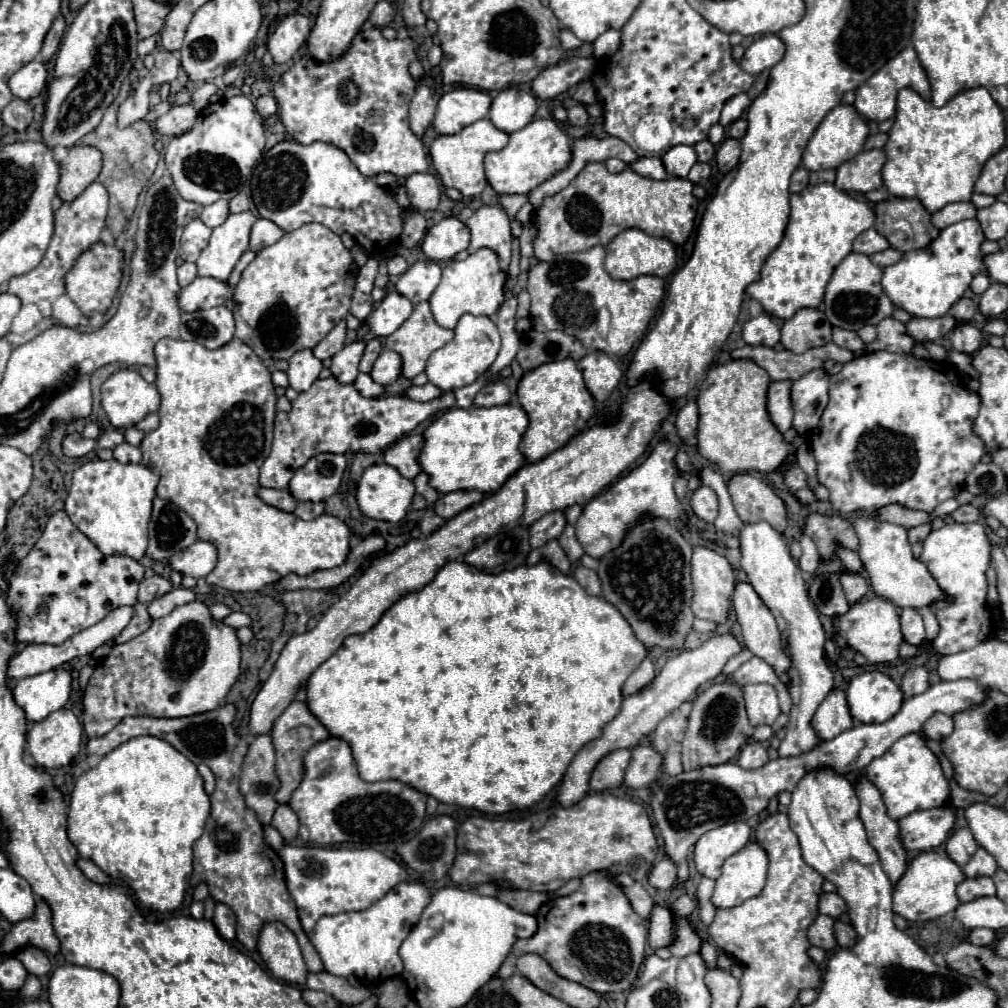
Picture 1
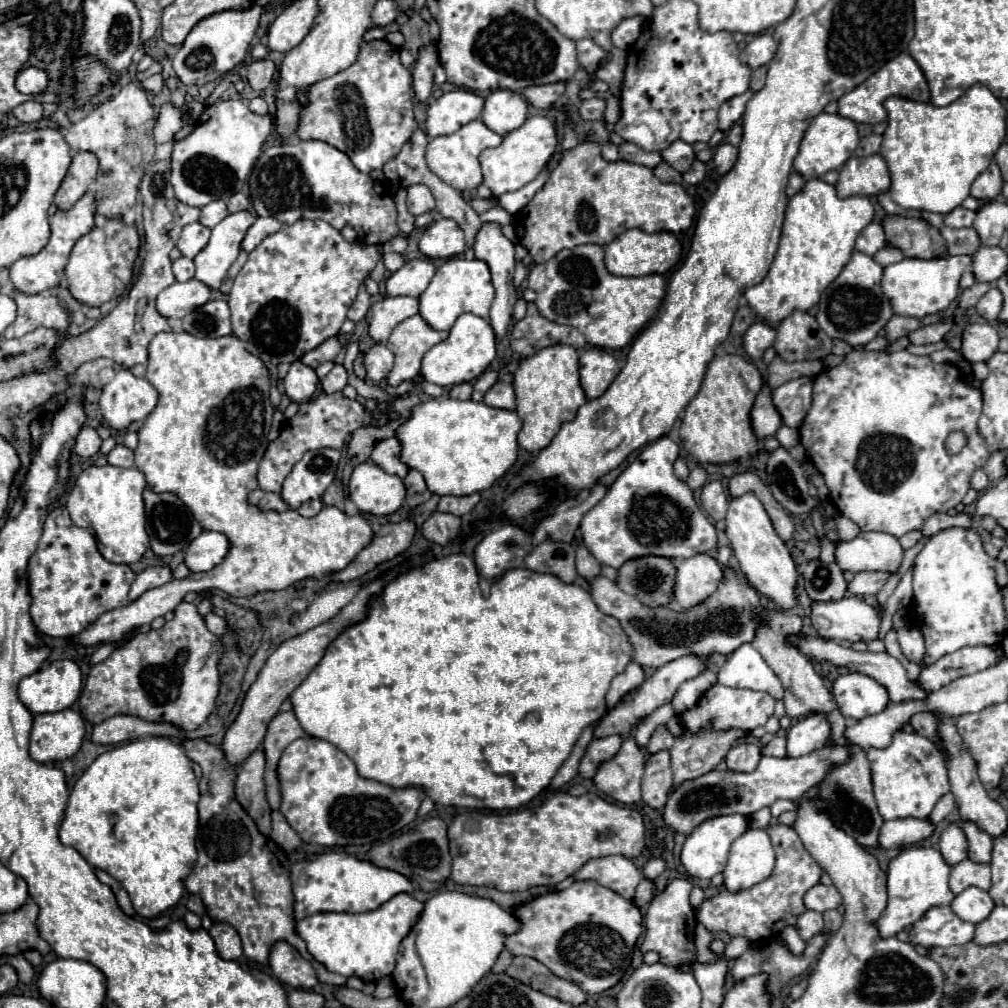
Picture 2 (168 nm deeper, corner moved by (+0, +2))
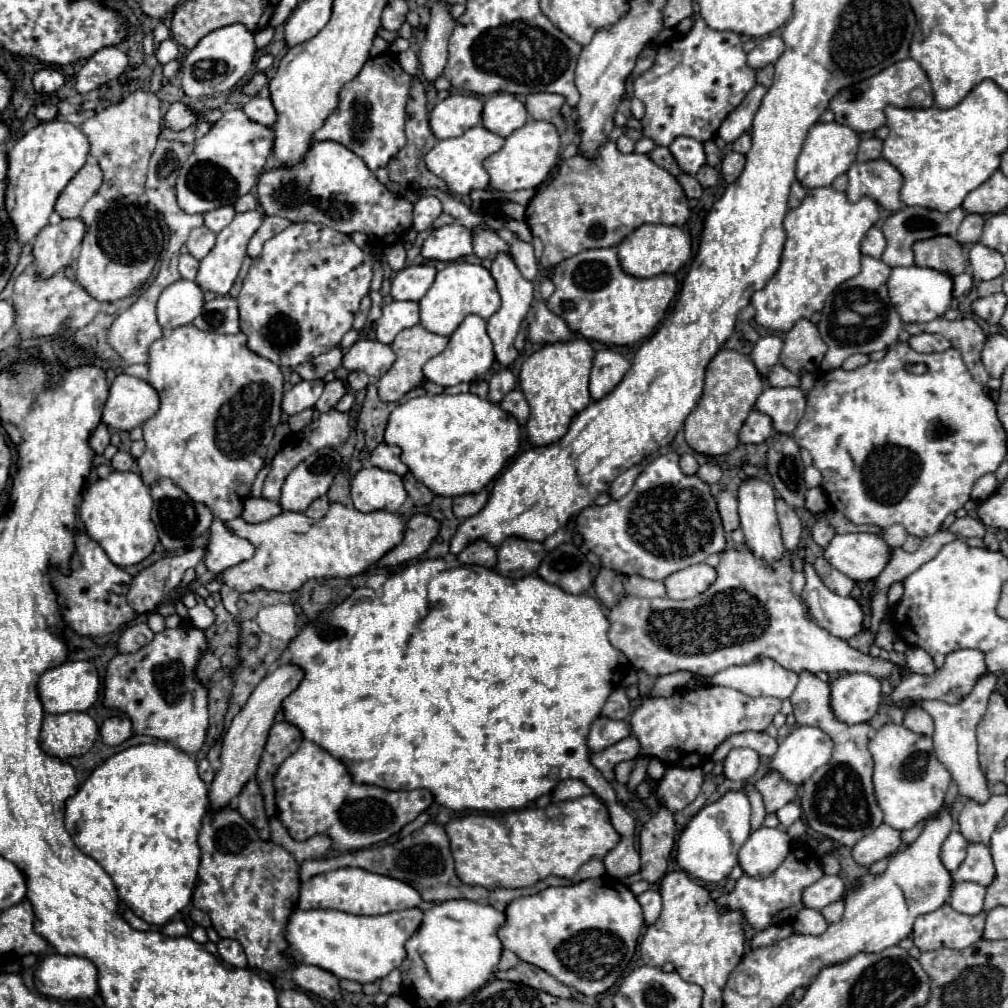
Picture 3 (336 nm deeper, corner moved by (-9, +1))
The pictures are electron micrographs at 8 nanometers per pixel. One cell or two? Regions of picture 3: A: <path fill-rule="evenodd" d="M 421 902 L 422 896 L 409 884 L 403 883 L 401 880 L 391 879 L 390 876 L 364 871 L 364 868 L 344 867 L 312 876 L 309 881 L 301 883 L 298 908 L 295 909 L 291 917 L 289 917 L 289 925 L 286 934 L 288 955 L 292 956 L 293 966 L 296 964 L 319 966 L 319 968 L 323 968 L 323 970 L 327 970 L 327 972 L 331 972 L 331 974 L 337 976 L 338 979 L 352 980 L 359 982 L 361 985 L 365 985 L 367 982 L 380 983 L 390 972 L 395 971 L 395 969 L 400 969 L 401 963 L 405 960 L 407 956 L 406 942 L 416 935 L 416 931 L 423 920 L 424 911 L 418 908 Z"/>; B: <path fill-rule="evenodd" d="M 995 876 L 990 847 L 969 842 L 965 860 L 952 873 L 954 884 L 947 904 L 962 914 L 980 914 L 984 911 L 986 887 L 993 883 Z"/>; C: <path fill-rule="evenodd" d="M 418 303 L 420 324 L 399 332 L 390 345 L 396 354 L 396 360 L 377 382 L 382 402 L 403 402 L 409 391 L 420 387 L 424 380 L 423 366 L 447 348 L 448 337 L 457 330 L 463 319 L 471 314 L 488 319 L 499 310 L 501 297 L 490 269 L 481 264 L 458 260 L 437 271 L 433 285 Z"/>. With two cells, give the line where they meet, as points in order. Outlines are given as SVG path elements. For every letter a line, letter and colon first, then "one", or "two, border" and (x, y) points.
A: two, border (298, 906), (306, 910), (331, 908), (355, 914), (382, 914), (405, 907), (417, 907)
B: two, border (954, 883), (972, 881), (986, 886)
C: two, border (420, 323), (435, 333), (448, 336)

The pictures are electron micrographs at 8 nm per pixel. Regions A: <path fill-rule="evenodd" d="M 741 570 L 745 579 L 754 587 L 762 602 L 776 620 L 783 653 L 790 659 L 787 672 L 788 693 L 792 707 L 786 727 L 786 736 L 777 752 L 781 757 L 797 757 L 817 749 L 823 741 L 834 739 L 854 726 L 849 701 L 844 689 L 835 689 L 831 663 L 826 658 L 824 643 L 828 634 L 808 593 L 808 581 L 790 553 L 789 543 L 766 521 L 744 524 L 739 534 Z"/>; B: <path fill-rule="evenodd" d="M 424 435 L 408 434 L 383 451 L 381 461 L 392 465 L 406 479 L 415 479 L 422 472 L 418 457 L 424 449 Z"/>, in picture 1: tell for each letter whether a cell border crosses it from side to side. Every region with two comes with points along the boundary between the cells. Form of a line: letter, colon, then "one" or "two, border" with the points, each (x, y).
A: two, border (832, 687), (815, 710), (811, 719), (811, 726), (822, 741)
B: one

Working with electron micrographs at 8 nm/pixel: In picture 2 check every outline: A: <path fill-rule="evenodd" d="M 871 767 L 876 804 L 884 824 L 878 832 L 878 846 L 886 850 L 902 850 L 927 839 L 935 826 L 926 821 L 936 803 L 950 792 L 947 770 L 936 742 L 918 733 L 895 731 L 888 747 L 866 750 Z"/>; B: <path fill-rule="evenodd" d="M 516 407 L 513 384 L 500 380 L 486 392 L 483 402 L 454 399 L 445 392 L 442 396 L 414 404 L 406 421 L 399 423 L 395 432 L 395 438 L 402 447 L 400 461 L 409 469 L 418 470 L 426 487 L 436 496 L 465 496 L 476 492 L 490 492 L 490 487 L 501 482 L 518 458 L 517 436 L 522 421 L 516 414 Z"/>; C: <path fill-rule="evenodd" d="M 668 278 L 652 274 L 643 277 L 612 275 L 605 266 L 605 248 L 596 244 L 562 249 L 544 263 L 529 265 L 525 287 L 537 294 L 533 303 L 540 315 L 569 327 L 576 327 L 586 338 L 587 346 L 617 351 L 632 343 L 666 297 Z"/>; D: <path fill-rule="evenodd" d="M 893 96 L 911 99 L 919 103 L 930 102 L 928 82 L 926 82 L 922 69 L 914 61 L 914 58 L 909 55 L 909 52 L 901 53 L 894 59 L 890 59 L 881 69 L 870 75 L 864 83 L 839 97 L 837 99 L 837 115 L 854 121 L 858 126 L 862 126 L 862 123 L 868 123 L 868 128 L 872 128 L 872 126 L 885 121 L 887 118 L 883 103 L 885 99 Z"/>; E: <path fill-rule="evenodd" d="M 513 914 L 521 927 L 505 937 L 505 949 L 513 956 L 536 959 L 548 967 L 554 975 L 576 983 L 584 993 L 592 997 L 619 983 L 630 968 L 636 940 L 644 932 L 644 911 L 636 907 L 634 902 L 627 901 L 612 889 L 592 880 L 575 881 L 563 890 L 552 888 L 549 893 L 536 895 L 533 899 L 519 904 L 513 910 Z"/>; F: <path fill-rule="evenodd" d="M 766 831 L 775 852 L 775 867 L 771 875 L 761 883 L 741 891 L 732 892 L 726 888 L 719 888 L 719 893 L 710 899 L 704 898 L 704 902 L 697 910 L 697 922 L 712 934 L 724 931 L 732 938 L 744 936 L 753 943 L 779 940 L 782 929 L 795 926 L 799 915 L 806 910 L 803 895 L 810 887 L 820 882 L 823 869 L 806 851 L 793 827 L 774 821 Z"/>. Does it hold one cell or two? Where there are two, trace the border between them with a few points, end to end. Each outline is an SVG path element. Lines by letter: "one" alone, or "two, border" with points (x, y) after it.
A: two, border (924, 820), (906, 817), (886, 820), (884, 822)
B: two, border (483, 402), (497, 408), (514, 410)
C: one
D: one
E: one
F: one

